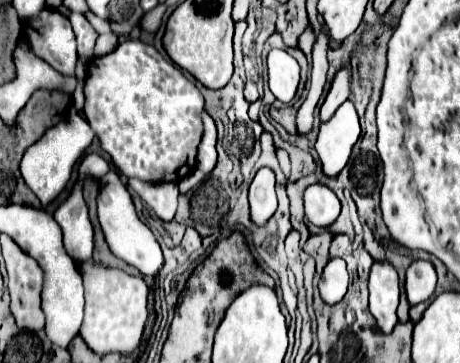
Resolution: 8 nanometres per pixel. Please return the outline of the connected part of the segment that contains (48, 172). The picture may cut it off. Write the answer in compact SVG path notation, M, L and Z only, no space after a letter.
M78 115L66 119L66 121L60 121L58 125L50 127L22 157L22 163L20 163L20 171L22 171L22 177L26 181L26 185L36 193L36 197L40 199L40 203L46 207L52 199L56 199L60 195L60 191L66 187L70 175L72 175L72 167L76 163L76 159L82 157L84 149L92 143L94 139L94 131L92 127L88 125L88 121Z

